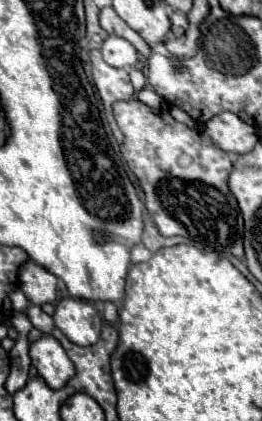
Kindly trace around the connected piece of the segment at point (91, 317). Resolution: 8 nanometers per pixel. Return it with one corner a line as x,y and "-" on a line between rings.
61,299
55,307
53,315
55,327
63,331
63,335
81,347
95,345
99,341
99,333
103,327
101,315
83,299

